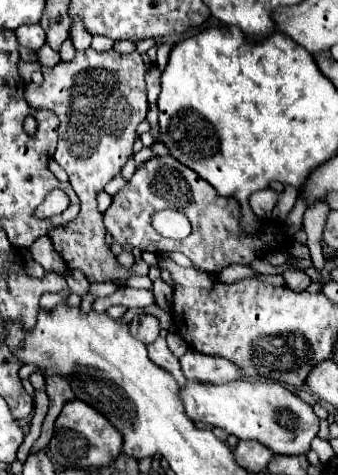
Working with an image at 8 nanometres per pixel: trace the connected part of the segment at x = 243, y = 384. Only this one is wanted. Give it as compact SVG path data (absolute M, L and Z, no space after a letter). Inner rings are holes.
M234 380L226 384L200 384L188 382L186 388L180 388L180 398L184 402L186 414L194 422L208 422L212 426L224 428L228 434L234 434L240 440L258 440L274 454L306 454L310 450L312 438L318 434L318 416L314 414L312 406L300 400L294 392L284 388L278 382L248 382L248 380Z

